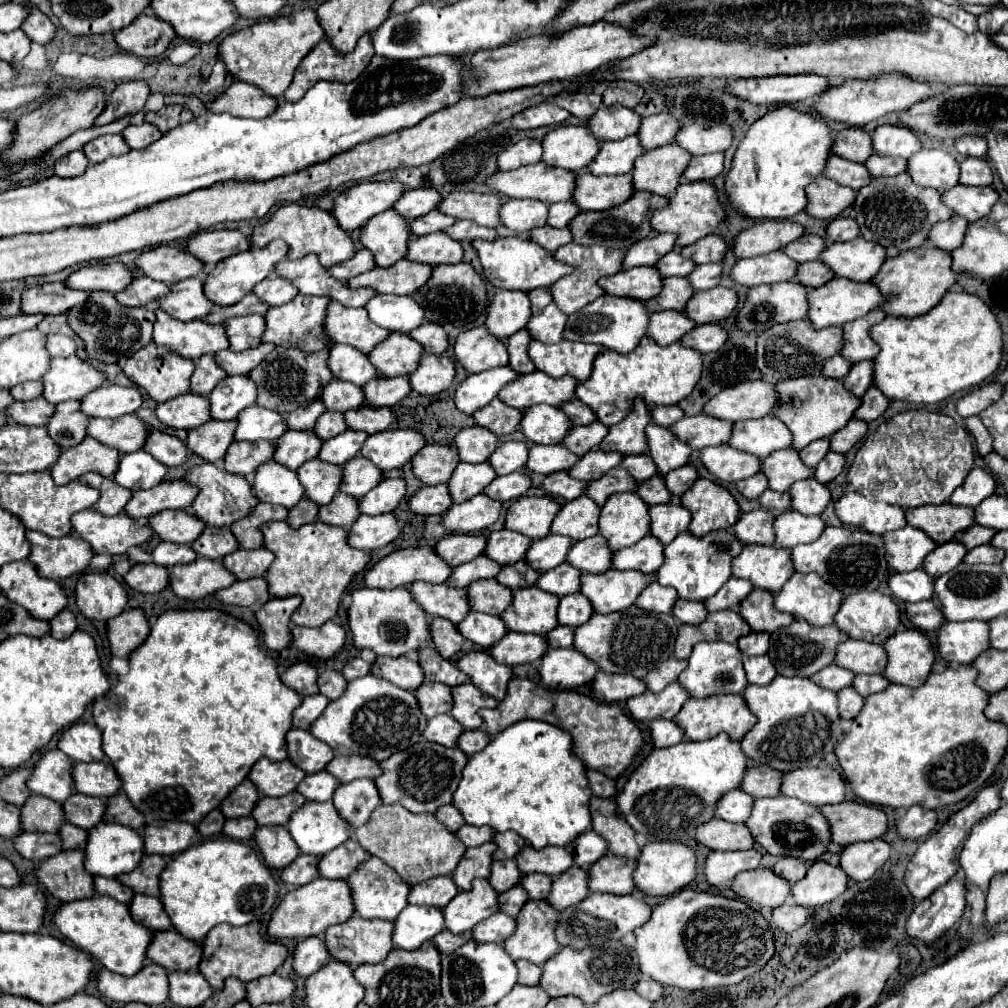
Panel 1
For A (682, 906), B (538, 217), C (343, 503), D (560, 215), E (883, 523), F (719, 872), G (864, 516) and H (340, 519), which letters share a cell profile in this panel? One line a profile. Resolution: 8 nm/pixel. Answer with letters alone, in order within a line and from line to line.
A
B
C H
D
E G
F

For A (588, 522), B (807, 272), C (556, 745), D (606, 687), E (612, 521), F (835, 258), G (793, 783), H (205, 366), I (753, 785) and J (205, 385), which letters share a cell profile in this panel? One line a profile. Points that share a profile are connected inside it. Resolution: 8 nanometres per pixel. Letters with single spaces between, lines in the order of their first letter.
A
B
C
D
E
F
G
H J
I

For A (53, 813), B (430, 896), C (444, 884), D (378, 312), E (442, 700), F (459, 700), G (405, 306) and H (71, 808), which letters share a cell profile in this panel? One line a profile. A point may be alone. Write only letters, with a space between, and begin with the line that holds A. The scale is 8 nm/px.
A
B C
D G
E
F
H

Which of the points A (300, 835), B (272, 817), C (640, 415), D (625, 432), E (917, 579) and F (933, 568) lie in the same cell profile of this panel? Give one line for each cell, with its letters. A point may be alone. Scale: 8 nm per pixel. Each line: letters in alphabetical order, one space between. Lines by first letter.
A
B
C D
E
F

